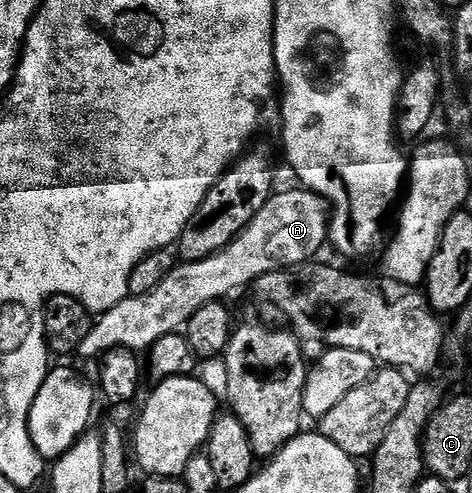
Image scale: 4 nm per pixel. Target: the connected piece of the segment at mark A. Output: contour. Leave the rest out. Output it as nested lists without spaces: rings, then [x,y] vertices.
[[[307,189],[299,190],[277,190],[266,205],[262,205],[258,217],[254,217],[226,249],[200,262],[181,262],[154,293],[129,295],[114,305],[114,309],[103,312],[93,322],[86,341],[82,341],[79,358],[99,360],[109,351],[119,350],[147,353],[162,337],[187,328],[190,317],[194,317],[202,305],[227,300],[227,295],[243,287],[251,288],[266,273],[286,271],[315,260],[324,243],[326,247],[329,242],[330,208],[321,195]]]

